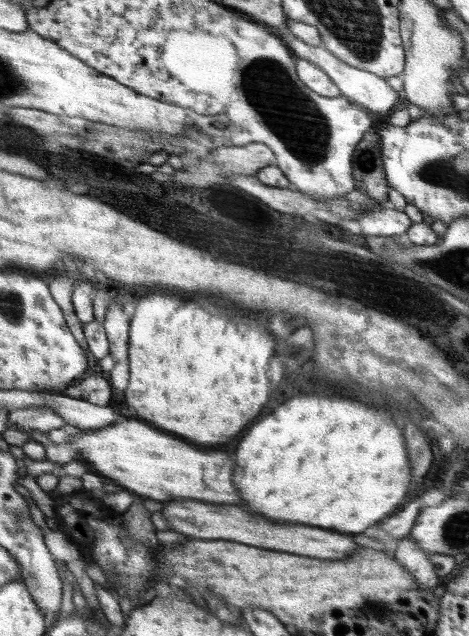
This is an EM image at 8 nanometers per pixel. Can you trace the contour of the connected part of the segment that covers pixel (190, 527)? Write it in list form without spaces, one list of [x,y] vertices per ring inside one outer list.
[[[175,500],[165,504],[163,514],[173,530],[203,538],[203,540],[235,540],[235,542],[247,542],[249,546],[269,548],[269,550],[283,550],[291,554],[309,554],[317,558],[331,558],[339,560],[347,554],[351,554],[357,546],[349,536],[327,532],[313,526],[301,526],[301,524],[275,524],[271,520],[265,520],[261,516],[251,516],[251,512],[241,510],[239,506],[225,506],[225,504],[205,504],[205,502],[193,502],[193,500]]]

